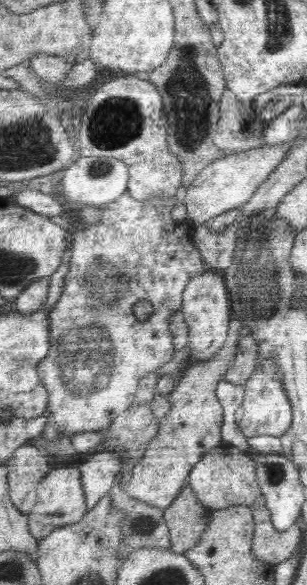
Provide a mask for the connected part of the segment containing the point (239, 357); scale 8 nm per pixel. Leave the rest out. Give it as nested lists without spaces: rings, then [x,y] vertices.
[[[250,336],[242,337],[233,365],[227,370],[225,380],[230,384],[244,385],[253,376],[259,359],[258,343]]]

